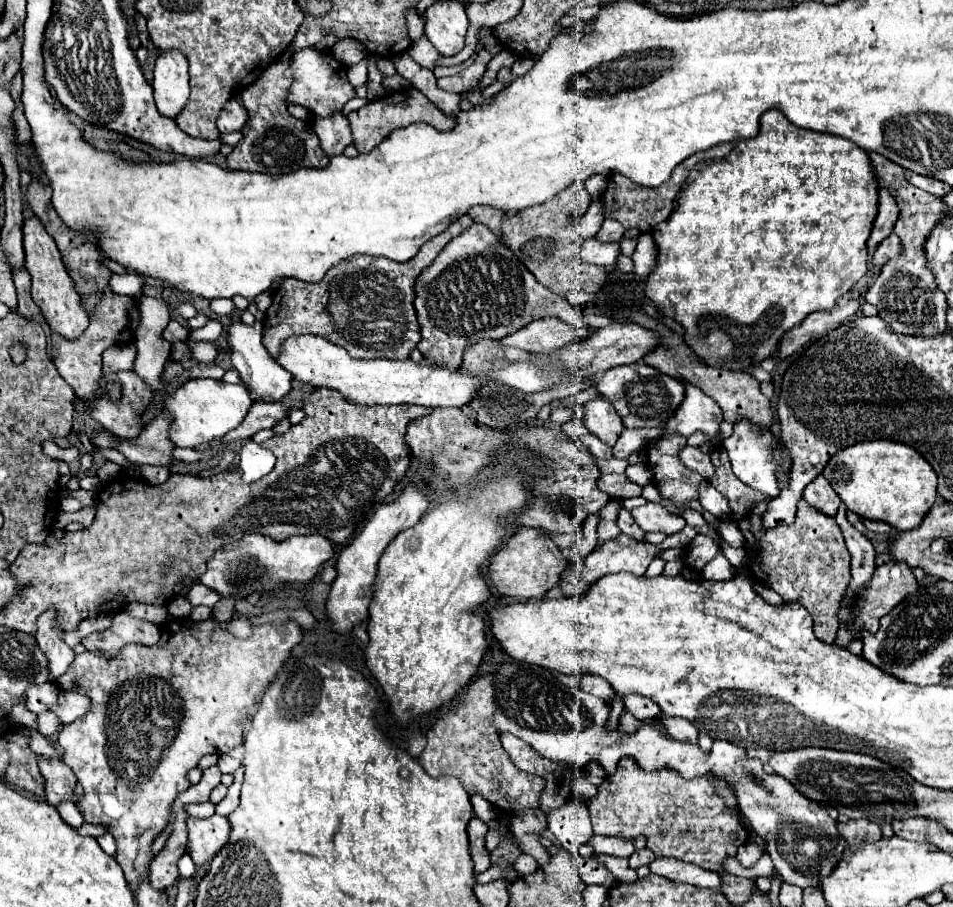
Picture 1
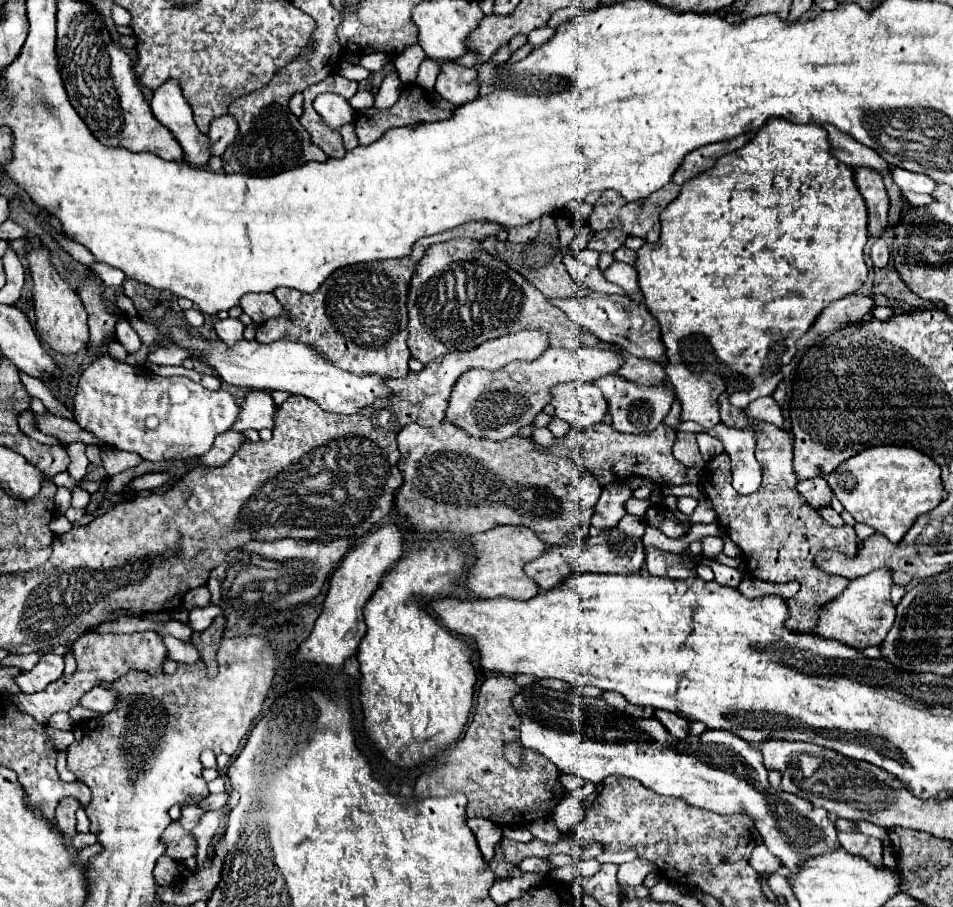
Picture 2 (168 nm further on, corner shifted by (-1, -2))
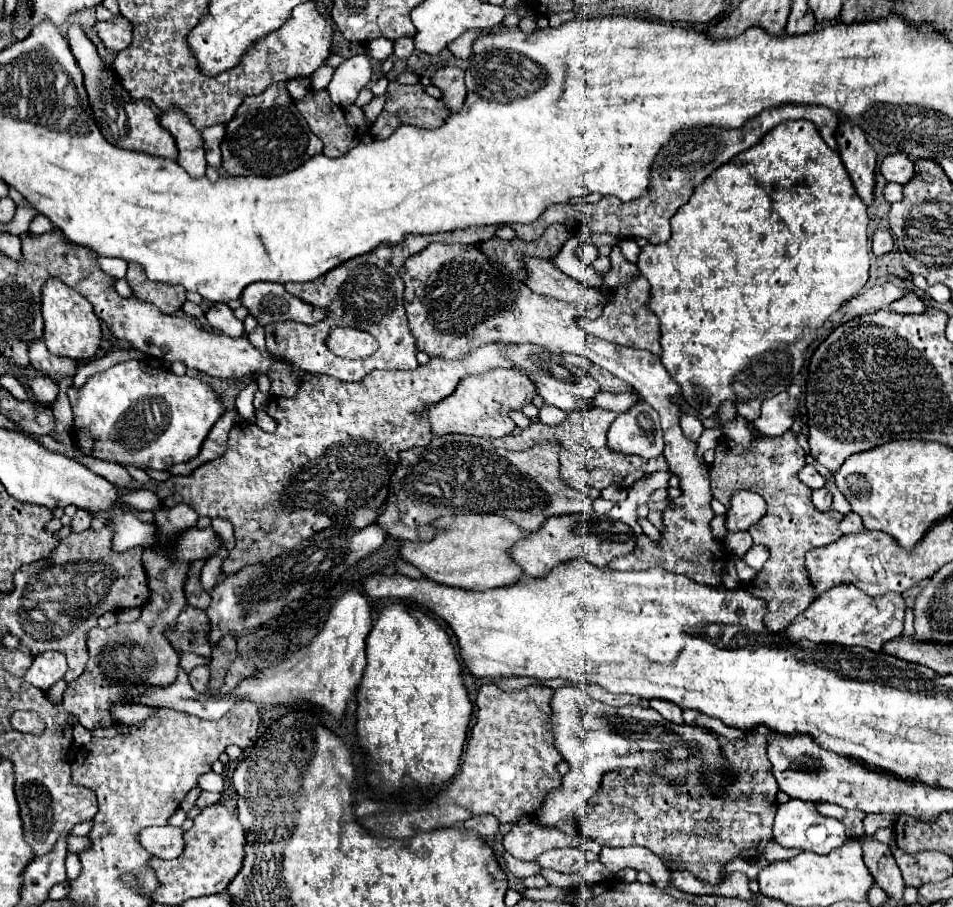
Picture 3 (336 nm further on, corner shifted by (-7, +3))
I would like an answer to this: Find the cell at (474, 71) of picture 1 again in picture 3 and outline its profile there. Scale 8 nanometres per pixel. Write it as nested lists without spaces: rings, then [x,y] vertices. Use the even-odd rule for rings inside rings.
[[[457,66],[439,68],[431,76],[431,82],[443,92],[443,102],[449,106],[451,112],[461,110],[463,100],[465,100],[465,92],[467,92],[461,68],[457,68]]]

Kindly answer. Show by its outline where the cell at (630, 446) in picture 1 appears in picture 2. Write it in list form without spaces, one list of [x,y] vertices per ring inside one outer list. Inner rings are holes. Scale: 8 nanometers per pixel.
[[[691,421],[682,422],[677,431],[692,433],[707,432],[717,437],[725,453],[731,457],[731,471],[733,471],[733,487],[741,495],[749,495],[759,489],[761,483],[761,467],[755,459],[756,437],[751,428],[727,427],[717,423],[711,429],[704,429],[699,424]]]

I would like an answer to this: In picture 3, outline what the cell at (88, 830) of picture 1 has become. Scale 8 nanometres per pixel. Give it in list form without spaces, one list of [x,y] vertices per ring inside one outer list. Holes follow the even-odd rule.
[[[69,836],[69,852],[81,852],[81,850],[85,850],[87,846],[91,844],[91,840],[87,838],[87,836]]]

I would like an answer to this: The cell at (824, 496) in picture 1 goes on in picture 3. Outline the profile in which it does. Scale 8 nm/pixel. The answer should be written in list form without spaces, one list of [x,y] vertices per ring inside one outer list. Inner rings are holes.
[[[807,464],[807,466],[799,472],[799,480],[801,480],[803,484],[807,484],[811,490],[819,490],[819,488],[825,486],[825,478],[823,478],[811,464]]]

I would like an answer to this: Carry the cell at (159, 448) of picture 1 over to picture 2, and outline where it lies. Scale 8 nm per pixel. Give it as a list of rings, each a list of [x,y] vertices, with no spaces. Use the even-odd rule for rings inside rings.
[[[35,415],[35,427],[45,435],[55,437],[63,445],[69,445],[73,441],[83,441],[85,445],[97,445],[97,439],[91,439],[89,431],[83,431],[75,421],[67,421],[55,415]]]

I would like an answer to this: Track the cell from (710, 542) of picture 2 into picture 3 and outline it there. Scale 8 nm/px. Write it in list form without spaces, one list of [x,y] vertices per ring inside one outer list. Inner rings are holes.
[[[749,490],[735,492],[731,498],[731,508],[727,510],[727,518],[725,518],[727,534],[747,530],[763,514],[765,514],[765,500],[759,494]]]

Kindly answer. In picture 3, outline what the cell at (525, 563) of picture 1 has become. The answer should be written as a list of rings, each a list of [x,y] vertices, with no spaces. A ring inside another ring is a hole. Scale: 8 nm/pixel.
[[[493,514],[447,516],[437,520],[435,528],[441,528],[443,532],[431,542],[405,542],[401,548],[403,560],[419,568],[427,578],[465,590],[501,588],[523,578],[523,570],[509,558],[509,550],[515,542],[525,538],[525,532],[507,518]]]

